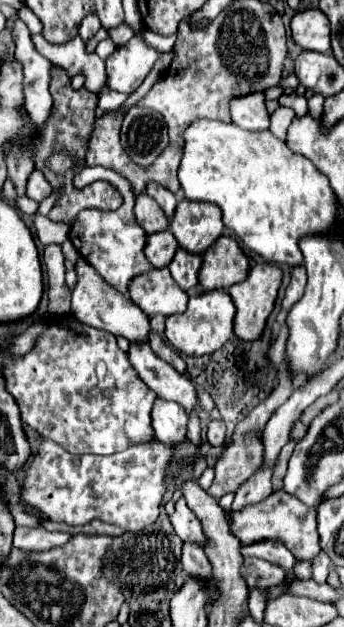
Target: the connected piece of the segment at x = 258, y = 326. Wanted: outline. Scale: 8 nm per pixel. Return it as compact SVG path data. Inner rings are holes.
M263 262L263 264L255 264L251 268L251 272L249 272L245 282L239 282L239 284L229 288L229 294L231 294L231 298L235 302L235 308L237 308L237 314L235 314L235 336L239 340L251 342L251 340L257 340L263 334L267 318L273 312L273 306L275 306L275 300L277 300L281 278L283 278L281 268Z

